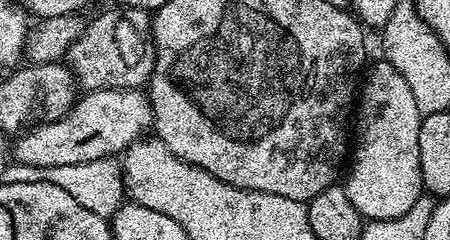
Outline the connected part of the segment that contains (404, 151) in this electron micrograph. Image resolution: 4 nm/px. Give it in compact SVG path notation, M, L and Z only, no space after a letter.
M386 59L372 69L373 77L362 85L364 134L350 161L352 174L346 180L350 199L369 222L389 221L406 215L422 195L418 131L422 114L410 83Z

